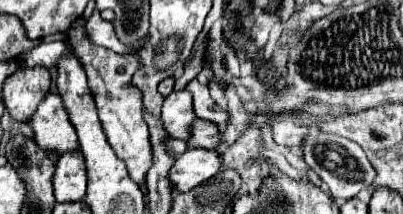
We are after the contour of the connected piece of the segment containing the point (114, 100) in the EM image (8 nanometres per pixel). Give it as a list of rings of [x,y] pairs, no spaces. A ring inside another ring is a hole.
[[[78,18],[72,24],[70,42],[74,44],[76,56],[80,58],[82,66],[88,74],[90,90],[94,92],[94,100],[98,106],[98,116],[100,116],[102,128],[106,130],[106,138],[110,142],[112,150],[118,154],[118,158],[122,158],[126,162],[130,178],[134,182],[138,182],[138,186],[144,186],[146,172],[150,170],[150,136],[148,136],[148,126],[142,118],[142,94],[138,94],[138,90],[134,90],[134,86],[130,86],[132,74],[140,66],[138,58],[136,56],[120,56],[108,48],[90,44],[84,34],[82,18]]]

